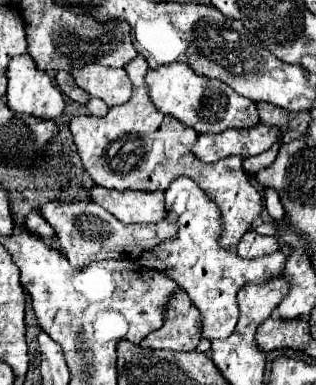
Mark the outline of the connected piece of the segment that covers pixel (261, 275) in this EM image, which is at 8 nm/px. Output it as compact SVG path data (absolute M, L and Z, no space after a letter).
M186 175L176 177L166 189L166 207L168 219L178 221L178 233L172 241L162 243L152 251L144 251L140 263L148 269L160 271L162 275L168 275L190 295L192 303L202 313L202 337L230 337L238 321L236 293L248 283L264 283L280 277L284 271L286 255L282 251L276 251L264 257L244 259L236 255L236 245L220 247L220 235L224 233L222 215L216 203L208 199L208 195L204 195L204 191Z

